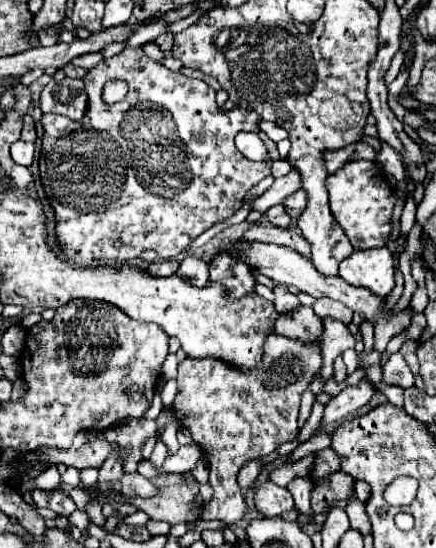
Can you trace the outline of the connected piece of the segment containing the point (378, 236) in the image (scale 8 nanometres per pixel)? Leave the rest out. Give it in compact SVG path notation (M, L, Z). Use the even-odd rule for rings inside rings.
M348 161L342 169L338 169L336 173L328 175L326 179L326 189L330 195L330 211L334 215L334 219L338 221L338 225L342 227L344 235L348 237L348 241L352 243L354 249L372 249L372 247L384 247L390 241L392 235L392 211L398 203L398 195L396 189L388 185L388 179L382 171L382 167L376 161Z

